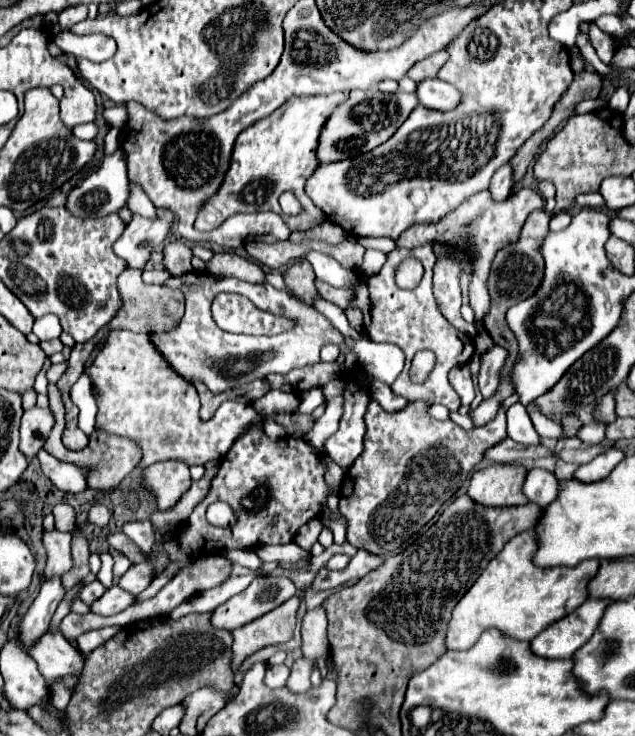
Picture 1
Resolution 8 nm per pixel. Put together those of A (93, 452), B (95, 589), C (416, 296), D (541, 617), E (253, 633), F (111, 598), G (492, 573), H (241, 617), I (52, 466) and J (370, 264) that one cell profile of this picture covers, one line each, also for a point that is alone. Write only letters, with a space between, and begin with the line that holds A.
A
B
C
D G
E
F
H
I
J

